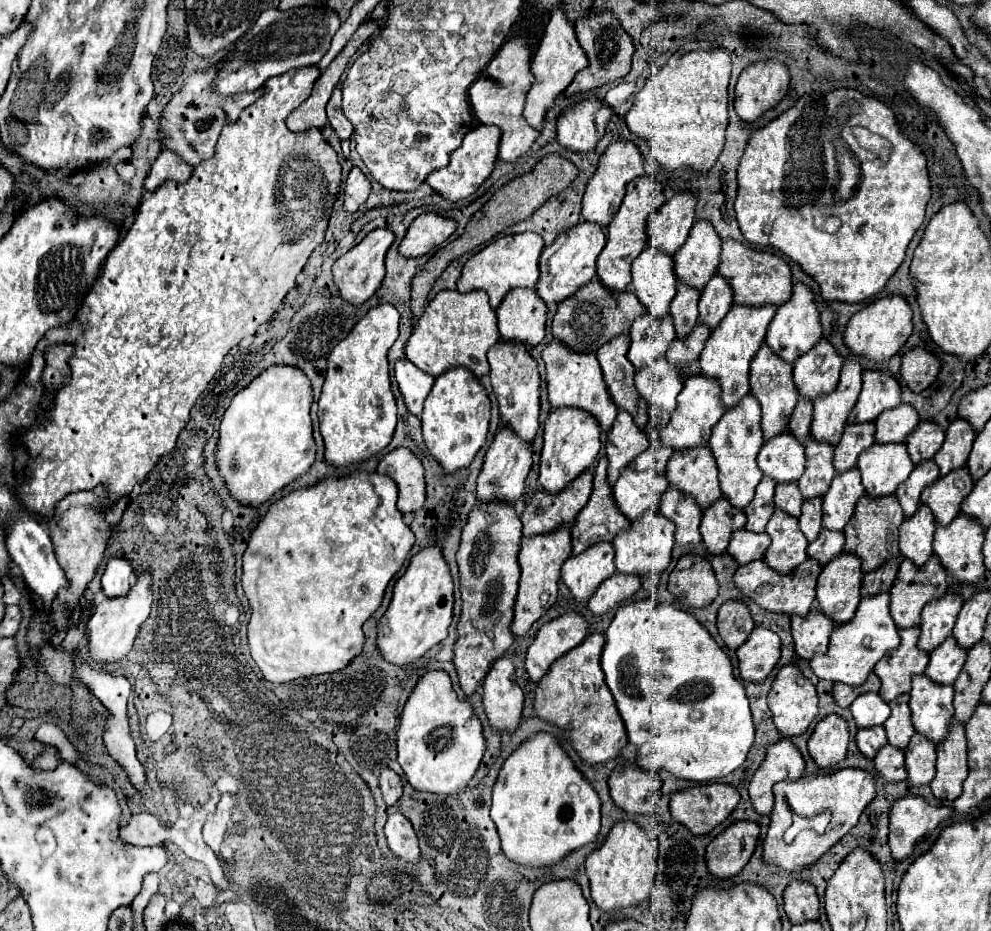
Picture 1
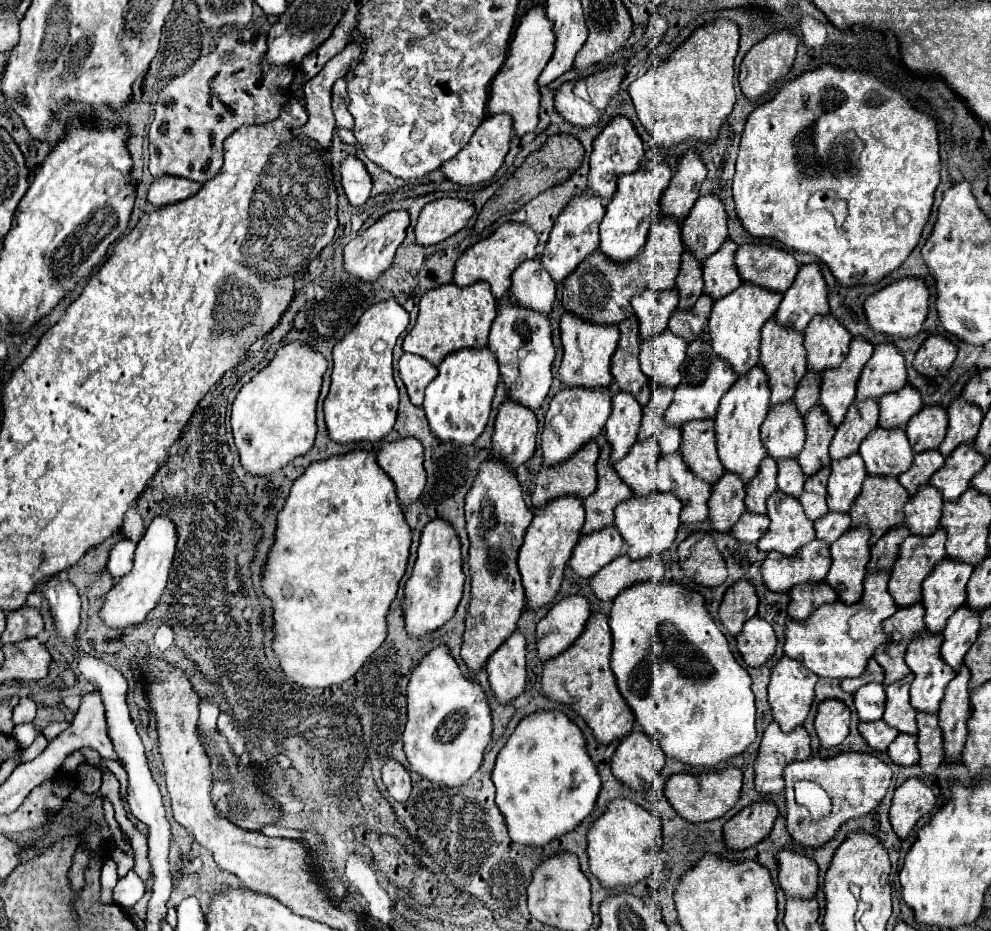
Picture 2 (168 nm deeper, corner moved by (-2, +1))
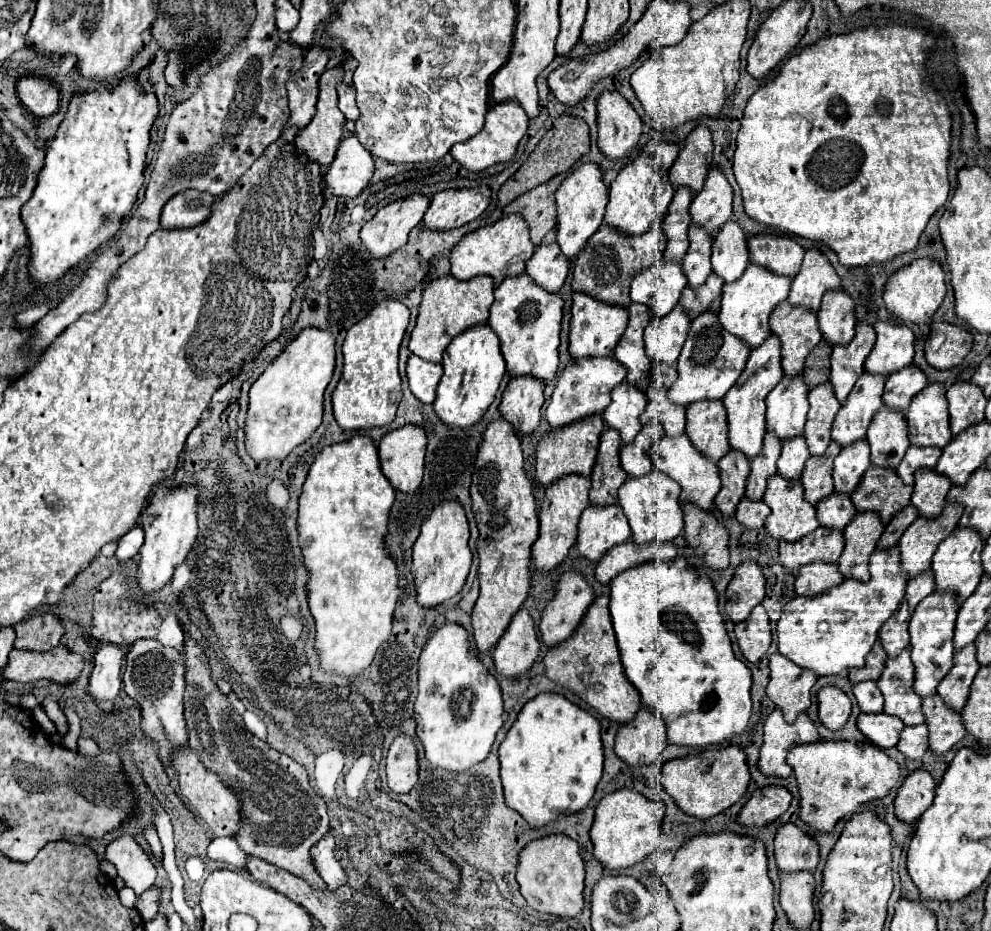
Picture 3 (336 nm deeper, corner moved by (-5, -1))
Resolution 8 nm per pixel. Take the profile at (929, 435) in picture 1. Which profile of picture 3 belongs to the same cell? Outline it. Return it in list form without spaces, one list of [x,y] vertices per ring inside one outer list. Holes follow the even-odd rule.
[[[928,384],[910,404],[906,422],[912,446],[944,448],[952,440],[946,388],[942,384]]]

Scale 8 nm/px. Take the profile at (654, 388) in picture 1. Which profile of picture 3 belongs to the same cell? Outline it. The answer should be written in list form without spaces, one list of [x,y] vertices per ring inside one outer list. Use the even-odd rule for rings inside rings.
[[[676,306],[662,318],[654,318],[644,332],[646,356],[666,366],[676,366],[678,354],[682,352],[682,346],[686,342],[688,326],[690,320],[682,306]]]

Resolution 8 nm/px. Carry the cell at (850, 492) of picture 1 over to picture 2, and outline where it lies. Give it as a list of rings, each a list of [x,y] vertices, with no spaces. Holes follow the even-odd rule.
[[[851,454],[843,460],[831,462],[831,476],[827,484],[827,506],[829,510],[847,512],[853,500],[861,492],[861,484],[865,480],[865,464],[859,454]]]

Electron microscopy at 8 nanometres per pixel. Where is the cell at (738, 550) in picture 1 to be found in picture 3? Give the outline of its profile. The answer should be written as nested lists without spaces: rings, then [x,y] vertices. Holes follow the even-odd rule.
[[[742,498],[740,504],[738,504],[738,510],[736,510],[736,520],[750,530],[764,528],[768,516],[770,516],[770,510],[762,500],[754,502],[754,500]]]

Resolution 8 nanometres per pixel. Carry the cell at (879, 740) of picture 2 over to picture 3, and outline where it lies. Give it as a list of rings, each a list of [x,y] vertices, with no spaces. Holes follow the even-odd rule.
[[[860,714],[858,716],[858,730],[876,746],[880,748],[892,748],[898,744],[900,732],[904,730],[904,724],[900,718],[888,716],[888,714]]]

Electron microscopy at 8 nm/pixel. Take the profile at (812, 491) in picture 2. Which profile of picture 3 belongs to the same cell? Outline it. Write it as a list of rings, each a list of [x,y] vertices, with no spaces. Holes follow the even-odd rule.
[[[830,442],[828,450],[822,456],[808,458],[806,468],[802,472],[802,486],[804,486],[804,498],[812,506],[816,506],[822,498],[834,492],[832,462],[838,454],[840,454],[840,446],[836,442]]]

